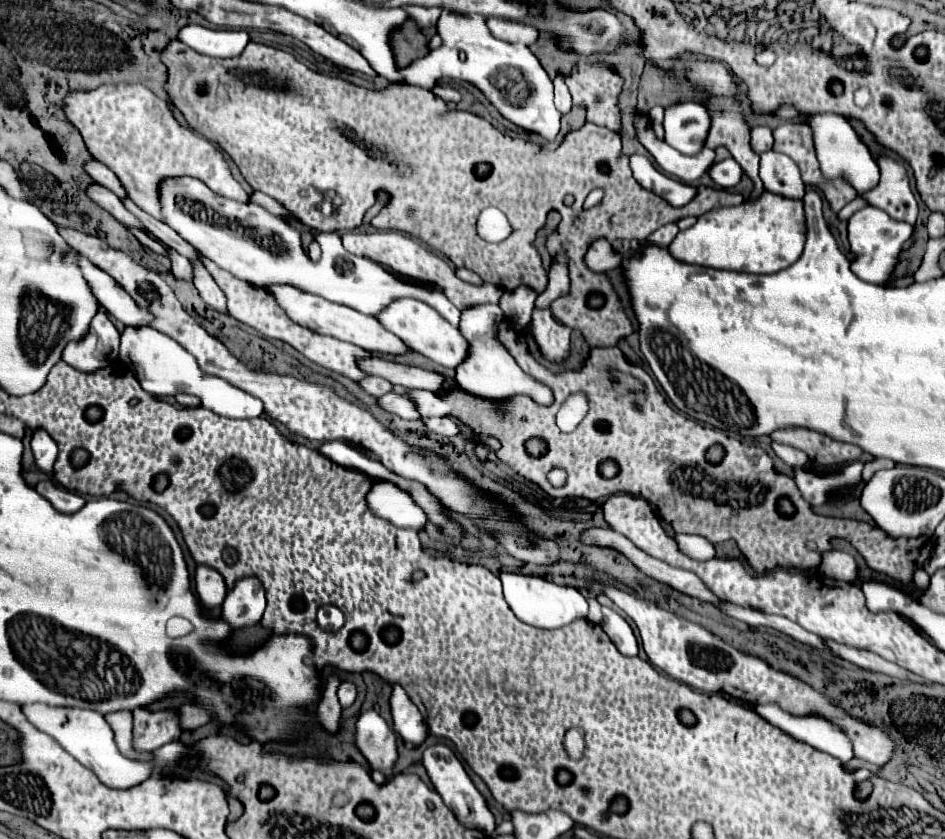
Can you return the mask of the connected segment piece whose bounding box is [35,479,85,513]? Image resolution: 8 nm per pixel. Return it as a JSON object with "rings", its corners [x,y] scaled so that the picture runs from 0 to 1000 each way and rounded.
{"rings":[[[54,571],[50,573],[41,573],[37,578],[39,588],[46,590],[48,595],[52,595],[56,600],[56,604],[65,611],[81,611],[88,602],[90,602],[90,595],[81,588],[75,588],[71,583],[67,583],[65,578],[58,578]]]}

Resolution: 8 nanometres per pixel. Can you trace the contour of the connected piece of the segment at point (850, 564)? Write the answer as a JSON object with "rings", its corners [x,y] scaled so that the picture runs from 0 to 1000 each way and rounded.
{"rings":[[[879,657],[879,659],[871,662],[871,671],[867,676],[867,683],[877,690],[884,690],[884,692],[898,692],[901,695],[907,690],[907,671],[896,659]]]}

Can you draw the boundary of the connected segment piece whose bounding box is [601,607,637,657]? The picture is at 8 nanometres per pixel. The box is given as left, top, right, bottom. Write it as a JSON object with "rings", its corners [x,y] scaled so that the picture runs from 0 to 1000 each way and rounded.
{"rings":[[[638,723],[636,747],[659,781],[663,781],[663,783],[674,781],[674,762],[670,757],[670,750],[666,747],[666,743],[655,731],[651,731],[644,723]]]}

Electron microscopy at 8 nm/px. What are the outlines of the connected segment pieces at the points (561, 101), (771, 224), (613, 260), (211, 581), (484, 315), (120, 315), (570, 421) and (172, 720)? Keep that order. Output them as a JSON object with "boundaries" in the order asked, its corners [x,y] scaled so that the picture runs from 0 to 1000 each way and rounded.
{"boundaries":[[[[594,87],[587,92],[587,125],[594,135],[600,135],[604,130],[604,113],[602,113],[602,106],[598,104]]],[[[810,228],[807,235],[797,240],[797,244],[786,242],[782,247],[765,247],[759,251],[754,249],[742,256],[733,271],[716,278],[716,282],[708,292],[708,302],[716,311],[727,316],[816,328],[839,316],[848,306],[850,292],[850,242]]],[[[640,285],[630,287],[623,294],[623,302],[621,302],[621,309],[619,309],[623,321],[628,321],[628,323],[642,323],[642,318],[653,321],[653,318],[657,318],[657,311],[657,304],[651,302],[649,294]]],[[[211,673],[206,681],[206,702],[217,723],[232,723],[240,709],[236,685],[221,673]]],[[[507,364],[501,368],[492,368],[488,373],[486,392],[498,414],[496,414],[496,426],[484,437],[481,454],[486,456],[488,464],[509,471],[509,473],[517,473],[517,476],[534,476],[534,473],[556,468],[556,471],[562,471],[564,476],[568,476],[570,480],[583,480],[585,471],[583,471],[581,461],[568,456],[558,445],[553,445],[553,440],[543,428],[543,423],[534,416],[534,411],[530,411],[530,406],[526,402],[526,397],[528,397],[526,390],[532,383],[532,378],[534,375],[528,368],[528,364]]],[[[81,304],[81,316],[86,318],[86,325],[88,325],[90,335],[94,337],[98,352],[103,354],[105,364],[109,364],[115,375],[120,375],[130,387],[139,387],[139,390],[160,387],[160,383],[164,380],[162,373],[158,373],[153,366],[145,364],[137,354],[137,349],[132,349],[132,344],[124,335],[120,335],[120,330],[115,330],[111,323],[103,321],[88,304]]],[[[617,466],[606,468],[604,473],[598,476],[598,480],[594,483],[594,487],[589,492],[589,507],[592,507],[592,511],[598,514],[598,516],[606,514],[617,502],[617,497],[621,495],[621,490],[623,490],[623,476],[621,476],[621,471]]],[[[141,847],[141,895],[160,897],[170,888],[189,883],[192,869],[183,847]]]]}

